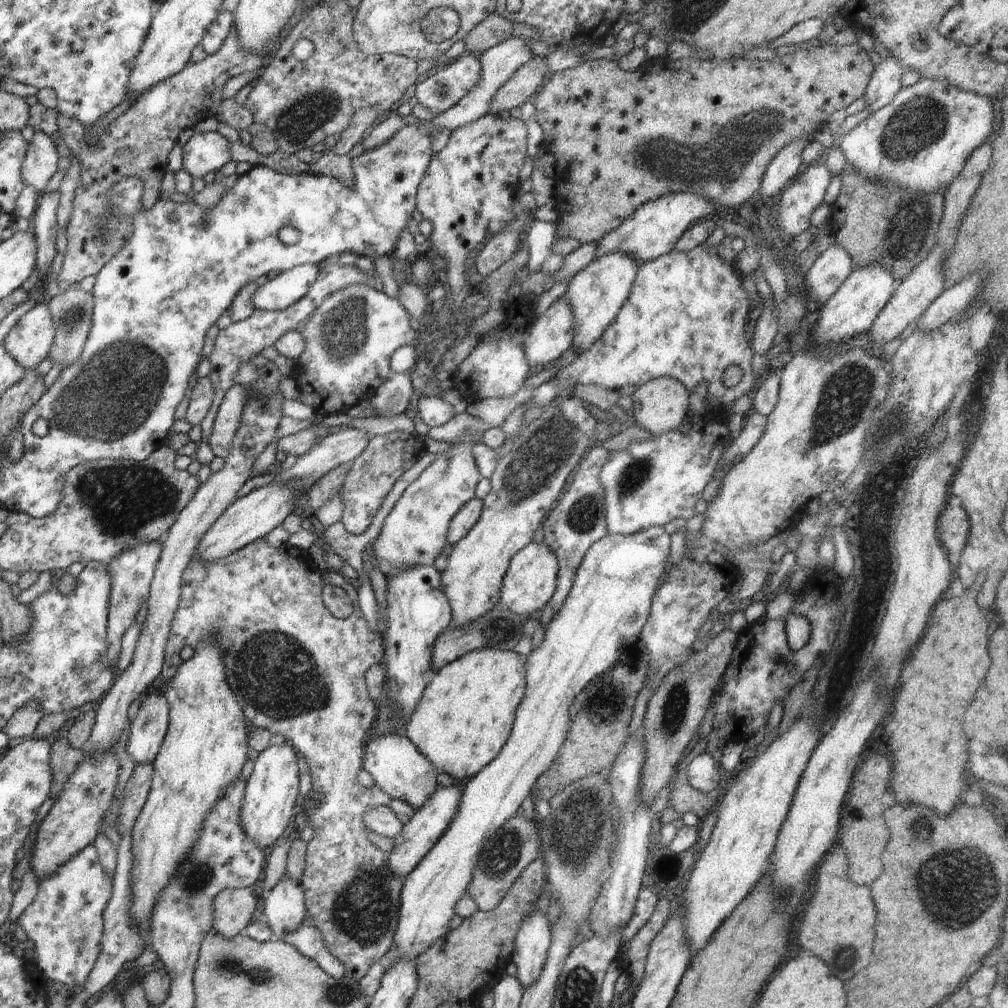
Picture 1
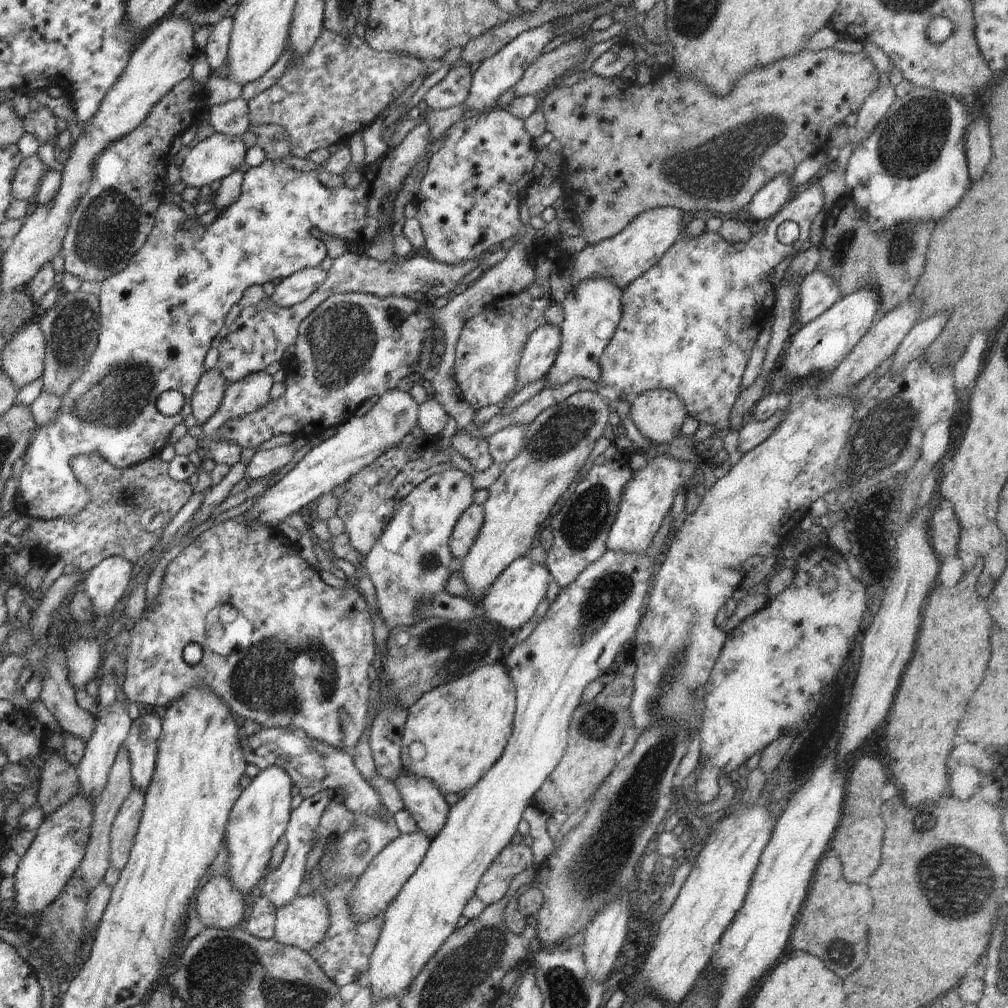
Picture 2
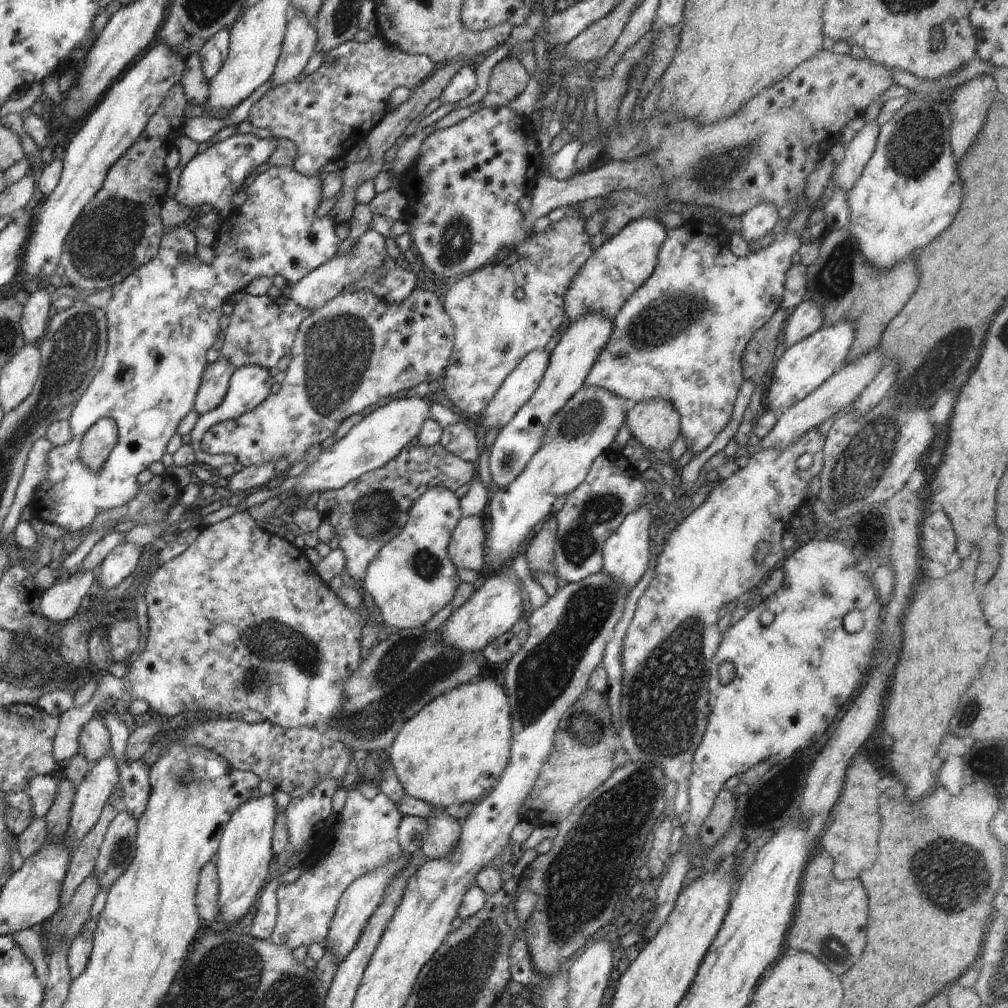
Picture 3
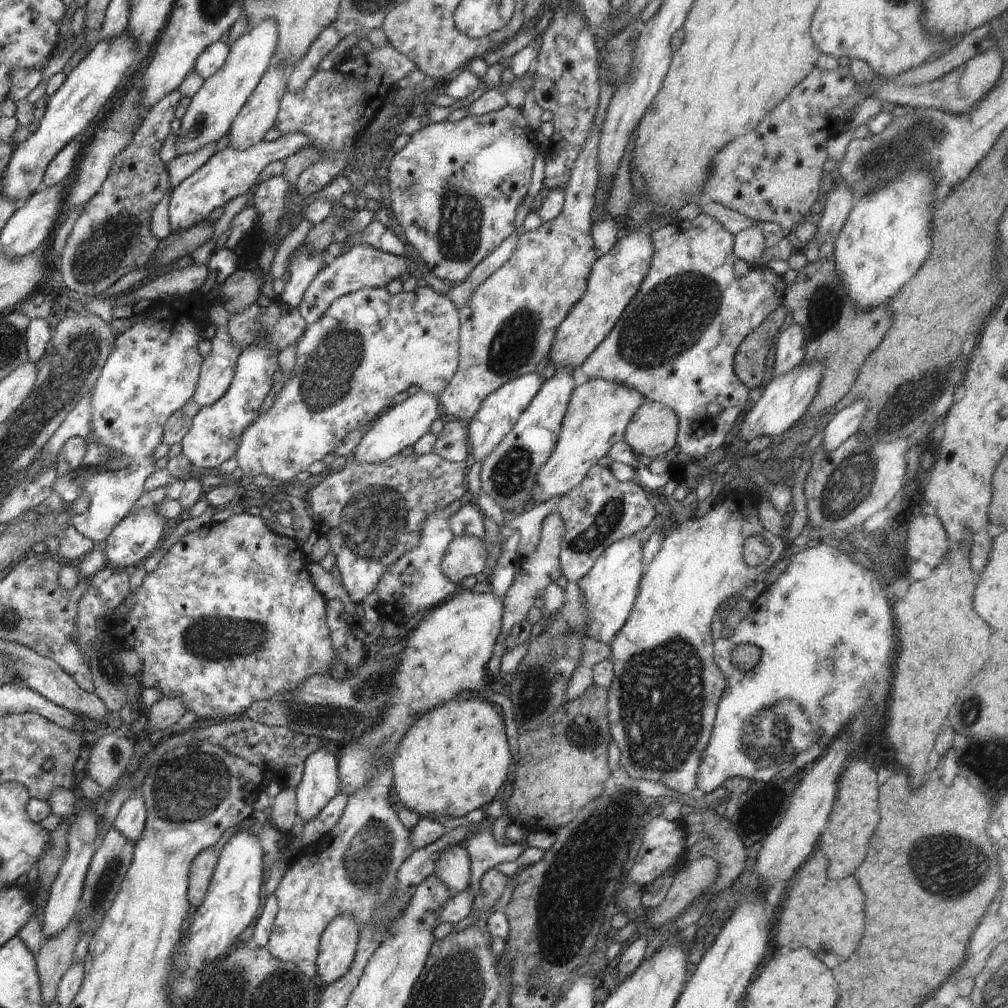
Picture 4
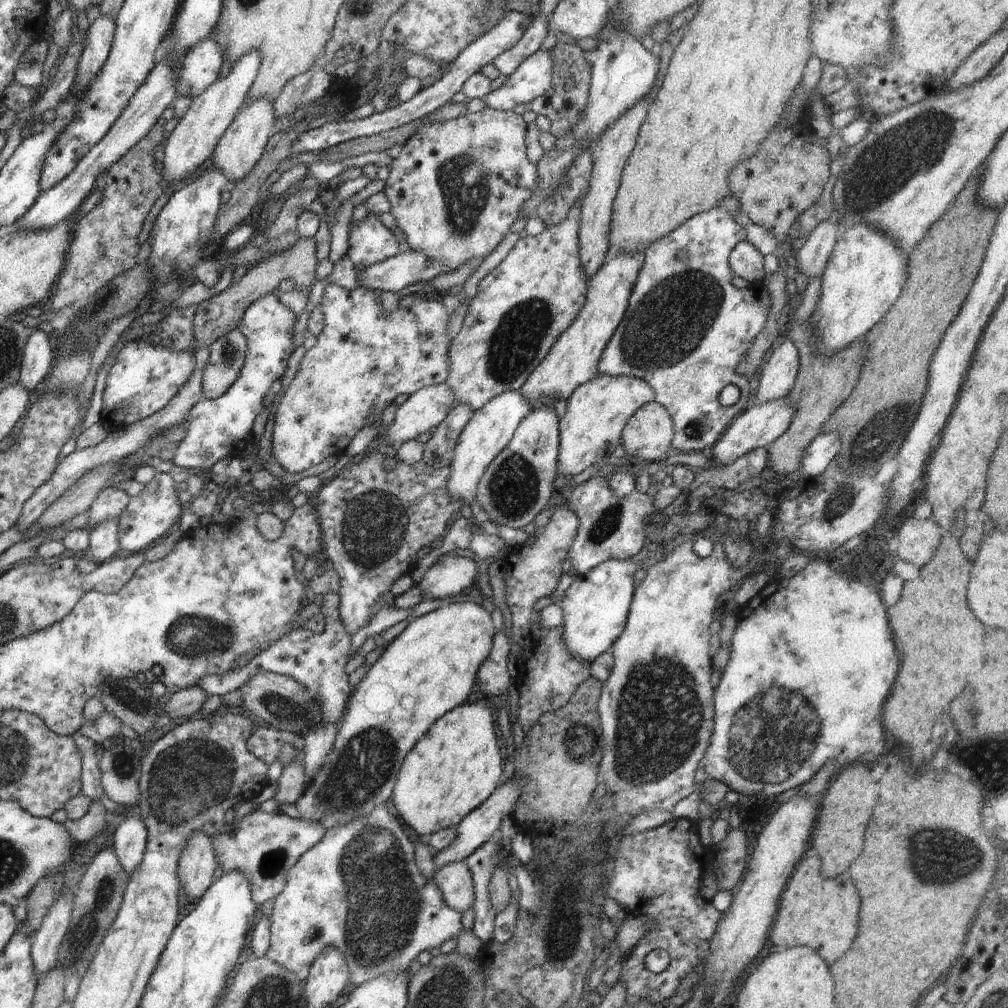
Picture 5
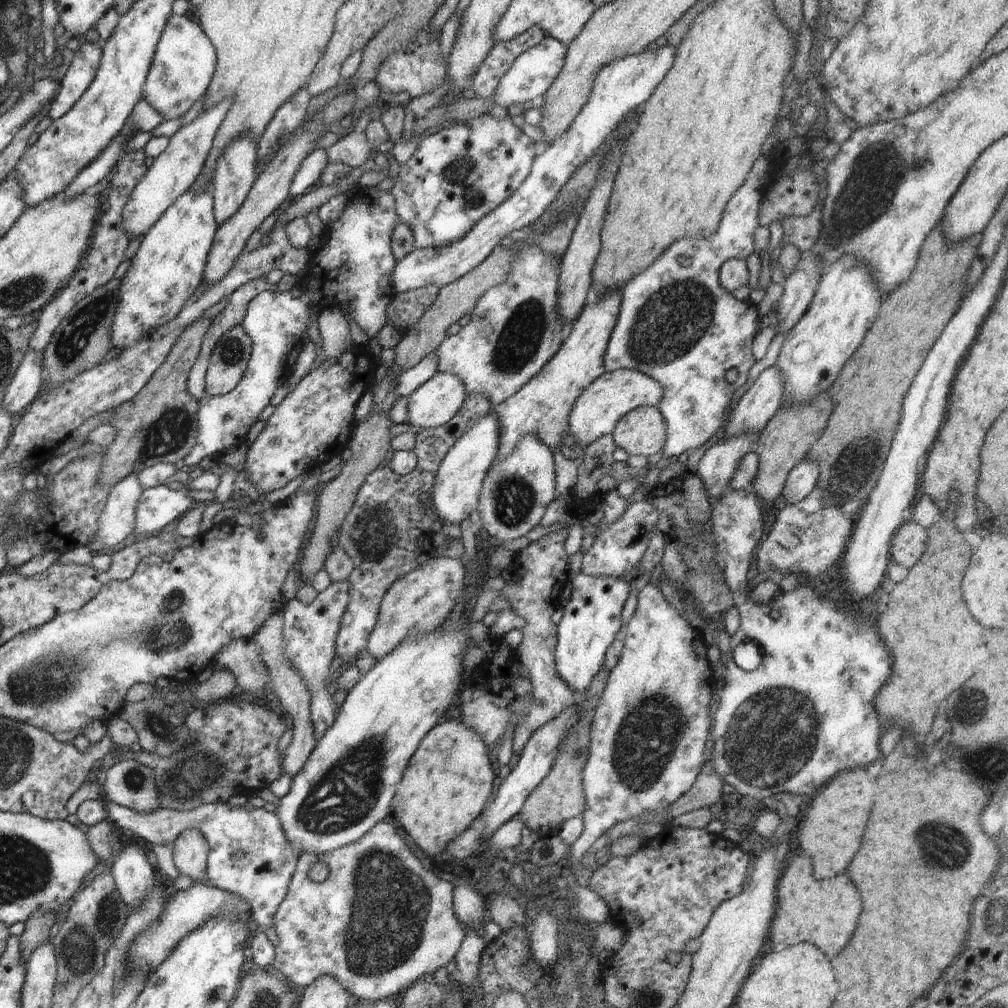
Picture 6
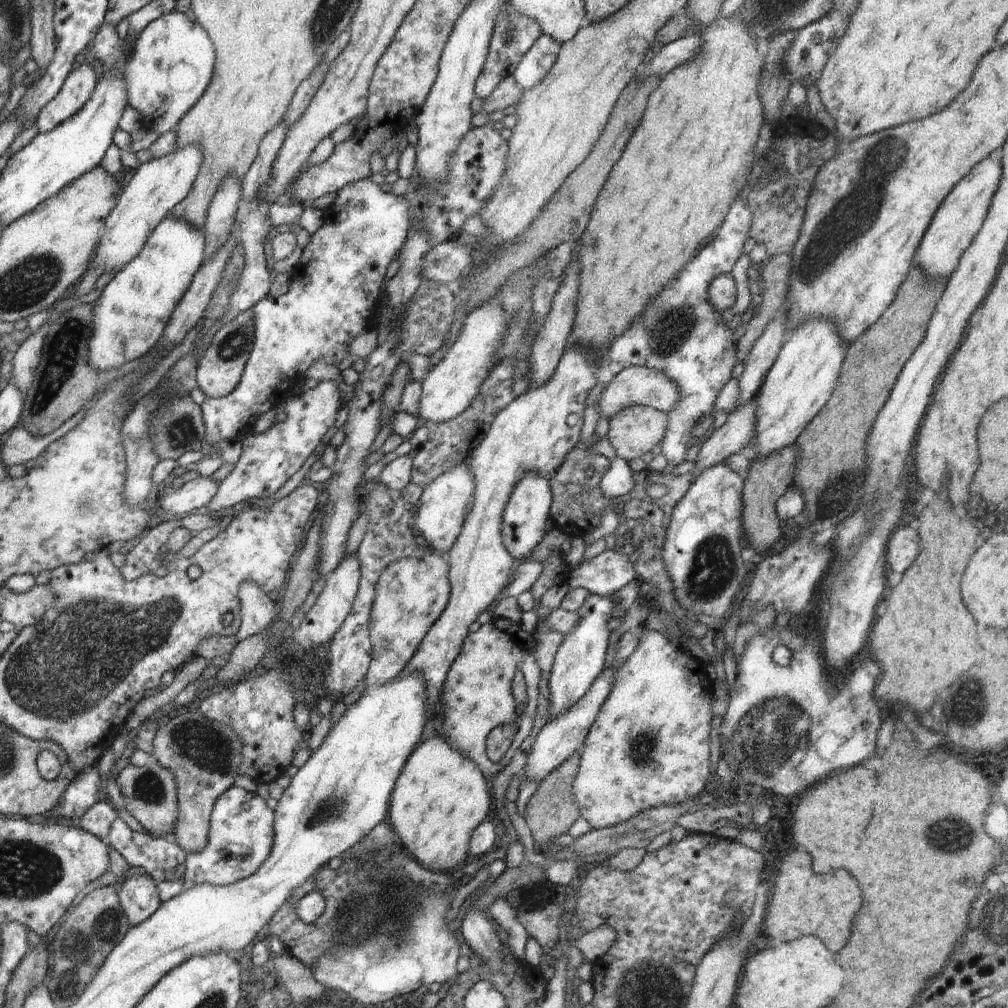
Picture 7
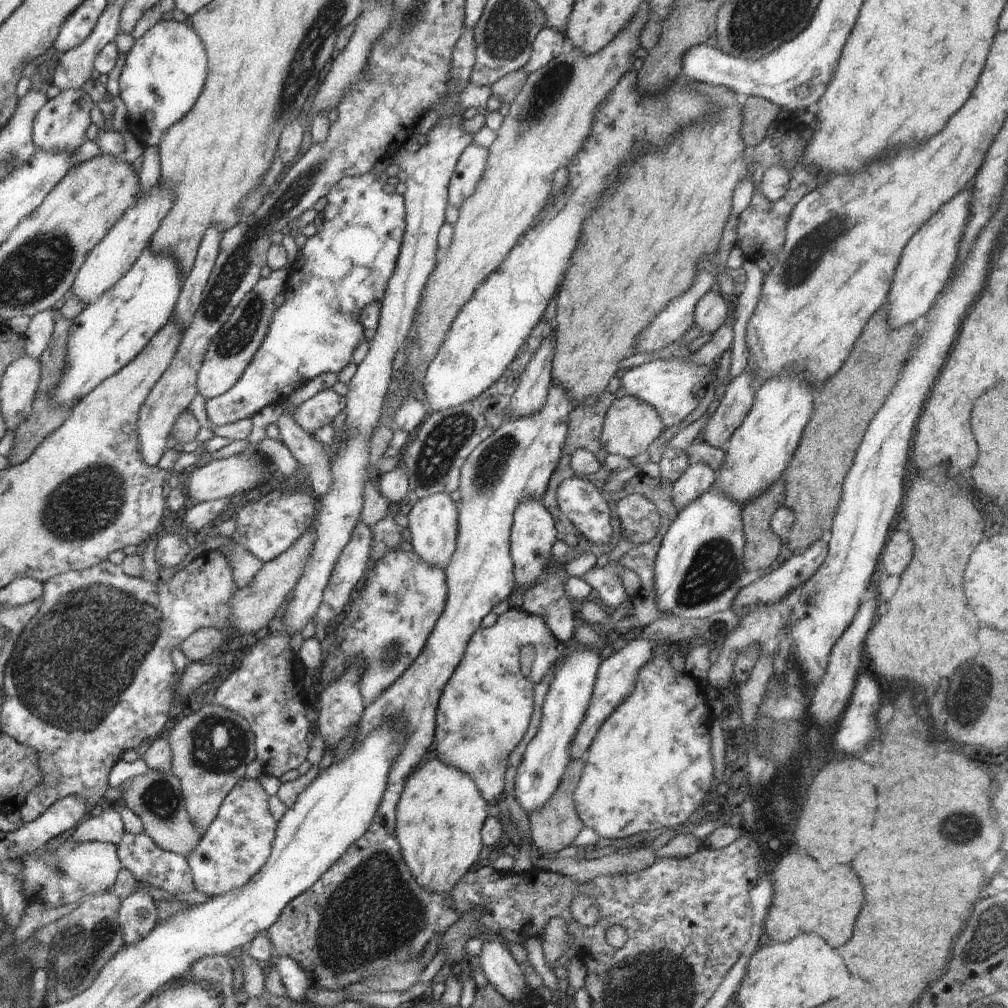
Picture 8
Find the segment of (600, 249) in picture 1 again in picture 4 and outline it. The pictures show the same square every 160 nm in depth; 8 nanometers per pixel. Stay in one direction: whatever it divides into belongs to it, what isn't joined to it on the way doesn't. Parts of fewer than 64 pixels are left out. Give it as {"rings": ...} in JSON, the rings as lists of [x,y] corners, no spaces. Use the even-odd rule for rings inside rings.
{"rings":[[[649,229],[630,231],[609,250],[608,254],[598,257],[592,265],[584,296],[569,310],[560,323],[550,347],[550,360],[556,371],[572,369],[584,364],[584,361],[598,348],[608,333],[620,320],[622,312],[636,296],[644,277],[648,274],[653,242]]]}

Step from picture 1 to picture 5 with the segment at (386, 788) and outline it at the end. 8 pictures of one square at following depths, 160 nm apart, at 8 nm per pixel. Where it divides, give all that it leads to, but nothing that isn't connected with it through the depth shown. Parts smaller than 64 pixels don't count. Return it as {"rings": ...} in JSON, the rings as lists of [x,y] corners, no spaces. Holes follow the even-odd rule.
{"rings":[[[463,861],[441,865],[432,878],[446,904],[463,915],[475,905],[475,884]]]}

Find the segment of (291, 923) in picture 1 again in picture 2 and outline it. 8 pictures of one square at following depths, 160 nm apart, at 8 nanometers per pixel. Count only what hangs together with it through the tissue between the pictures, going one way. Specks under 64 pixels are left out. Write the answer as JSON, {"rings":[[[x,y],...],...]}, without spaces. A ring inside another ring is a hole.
{"rings":[[[322,791],[312,797],[304,799],[298,808],[292,810],[288,827],[283,835],[287,846],[284,860],[280,862],[280,866],[278,866],[276,870],[268,872],[268,879],[264,882],[264,888],[262,888],[263,896],[266,896],[266,898],[270,900],[270,904],[272,904],[276,910],[280,910],[280,908],[292,904],[292,902],[300,896],[300,886],[304,884],[303,877],[305,875],[305,865],[307,864],[306,857],[315,846],[314,836],[316,836],[316,828],[318,828],[320,818],[322,818],[323,812],[331,801],[332,793]]]}

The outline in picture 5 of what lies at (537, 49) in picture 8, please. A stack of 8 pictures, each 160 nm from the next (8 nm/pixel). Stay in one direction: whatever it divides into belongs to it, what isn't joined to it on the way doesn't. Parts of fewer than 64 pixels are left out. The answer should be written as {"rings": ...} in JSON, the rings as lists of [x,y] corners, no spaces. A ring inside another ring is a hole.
{"rings":[[[538,49],[518,65],[517,71],[508,77],[501,87],[490,91],[481,99],[484,101],[486,107],[492,107],[499,111],[512,111],[512,108],[519,103],[528,106],[529,102],[546,94],[546,91],[550,88],[554,66],[555,62],[553,61],[552,50]]]}

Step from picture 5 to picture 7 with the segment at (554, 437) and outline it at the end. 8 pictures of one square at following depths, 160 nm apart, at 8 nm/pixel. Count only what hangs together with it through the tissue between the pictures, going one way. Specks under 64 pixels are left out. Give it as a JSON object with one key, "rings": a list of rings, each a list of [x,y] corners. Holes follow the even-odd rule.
{"rings":[[[526,473],[521,481],[513,488],[512,494],[510,495],[508,504],[503,512],[502,524],[501,524],[501,535],[504,548],[508,551],[508,554],[516,560],[517,564],[529,559],[529,556],[541,542],[543,536],[548,532],[551,524],[551,518],[549,516],[551,512],[553,496],[548,484],[548,478],[540,476],[539,473]]]}

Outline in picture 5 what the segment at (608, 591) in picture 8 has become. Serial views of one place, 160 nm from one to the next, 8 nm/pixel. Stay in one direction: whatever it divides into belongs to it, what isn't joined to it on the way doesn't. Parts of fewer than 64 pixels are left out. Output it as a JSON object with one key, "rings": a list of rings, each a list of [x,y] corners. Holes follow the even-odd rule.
{"rings":[[[592,477],[578,485],[568,494],[568,498],[563,498],[563,503],[579,518],[577,535],[567,552],[576,575],[590,572],[608,559],[641,558],[640,550],[648,537],[644,528],[656,516],[656,506],[649,493],[634,490],[630,496],[619,498],[612,494],[608,481],[602,477]]]}

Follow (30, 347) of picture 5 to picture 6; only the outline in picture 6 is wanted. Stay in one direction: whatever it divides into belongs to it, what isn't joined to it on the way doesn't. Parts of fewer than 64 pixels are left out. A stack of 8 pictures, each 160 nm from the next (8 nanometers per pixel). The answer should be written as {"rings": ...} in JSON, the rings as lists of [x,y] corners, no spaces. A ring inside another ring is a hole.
{"rings":[[[36,351],[25,352],[1,402],[1,407],[8,414],[20,414],[40,395],[40,386],[44,382],[41,356],[42,353]]]}

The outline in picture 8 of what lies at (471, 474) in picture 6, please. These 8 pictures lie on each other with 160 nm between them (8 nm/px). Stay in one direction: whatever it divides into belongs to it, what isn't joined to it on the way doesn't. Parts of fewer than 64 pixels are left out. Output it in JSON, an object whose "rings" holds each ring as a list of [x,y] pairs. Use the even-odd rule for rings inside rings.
{"rings":[[[438,493],[419,499],[408,512],[407,519],[413,551],[429,565],[445,569],[454,554],[458,532],[457,504],[452,501],[450,494]]]}

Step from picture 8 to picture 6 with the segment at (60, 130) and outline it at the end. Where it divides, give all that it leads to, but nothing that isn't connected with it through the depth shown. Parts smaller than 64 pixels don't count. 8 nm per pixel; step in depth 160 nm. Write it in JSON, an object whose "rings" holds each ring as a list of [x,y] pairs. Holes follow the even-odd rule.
{"rings":[[[86,42],[75,52],[67,73],[60,81],[61,87],[49,104],[47,115],[52,120],[64,116],[91,86],[100,66],[103,53],[101,48],[101,42],[95,45]]]}

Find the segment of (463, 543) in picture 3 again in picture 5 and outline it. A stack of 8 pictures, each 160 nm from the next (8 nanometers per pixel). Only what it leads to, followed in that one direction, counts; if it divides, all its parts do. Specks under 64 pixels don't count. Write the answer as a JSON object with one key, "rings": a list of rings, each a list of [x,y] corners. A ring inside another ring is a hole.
{"rings":[[[450,553],[444,555],[440,562],[432,565],[419,583],[412,584],[422,590],[423,600],[430,600],[430,598],[432,598],[432,600],[434,600],[434,598],[442,600],[442,598],[456,596],[456,594],[460,594],[460,592],[466,590],[466,588],[474,588],[479,571],[478,564],[471,555],[467,557],[466,553]]]}

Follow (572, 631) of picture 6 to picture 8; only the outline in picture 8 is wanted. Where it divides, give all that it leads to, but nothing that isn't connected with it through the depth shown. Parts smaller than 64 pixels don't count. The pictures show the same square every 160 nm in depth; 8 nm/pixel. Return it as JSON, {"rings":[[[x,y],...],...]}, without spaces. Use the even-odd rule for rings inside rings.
{"rings":[[[596,648],[578,650],[578,652],[576,650],[574,652],[566,650],[565,657],[560,660],[560,664],[554,669],[554,680],[550,683],[550,688],[542,708],[540,728],[536,736],[527,744],[515,778],[514,796],[522,807],[522,810],[527,812],[527,814],[538,811],[551,800],[551,796],[556,792],[564,776],[566,767],[572,760],[569,748],[574,740],[576,731],[584,722],[596,684],[597,672],[602,661],[598,653],[600,652]]]}

